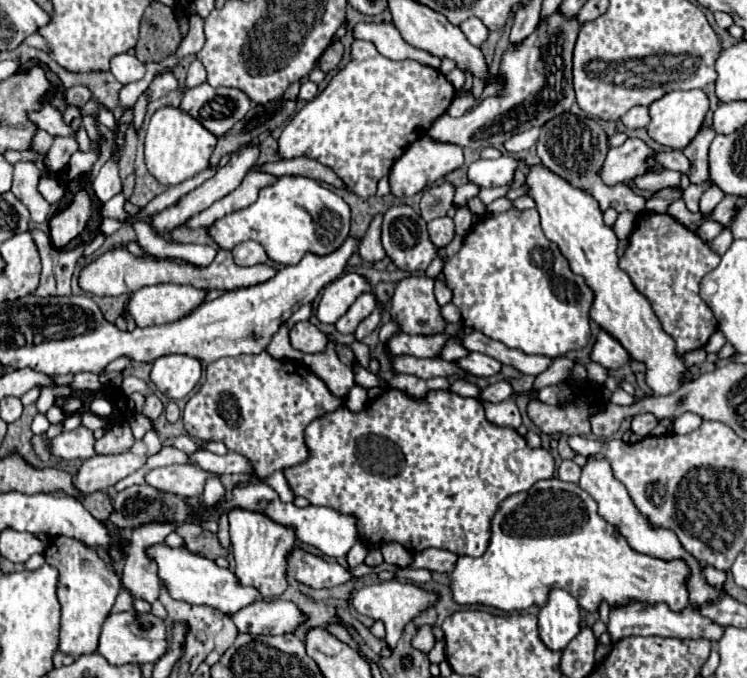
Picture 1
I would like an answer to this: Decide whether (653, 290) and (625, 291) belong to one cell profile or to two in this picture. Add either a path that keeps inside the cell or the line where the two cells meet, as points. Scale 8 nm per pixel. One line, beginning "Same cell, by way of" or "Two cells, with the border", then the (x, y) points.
Two cells, with the border (619, 257), (619, 267), (629, 275), (639, 293), (647, 297), (651, 307), (654, 309), (655, 315), (659, 318), (661, 327), (675, 341)

